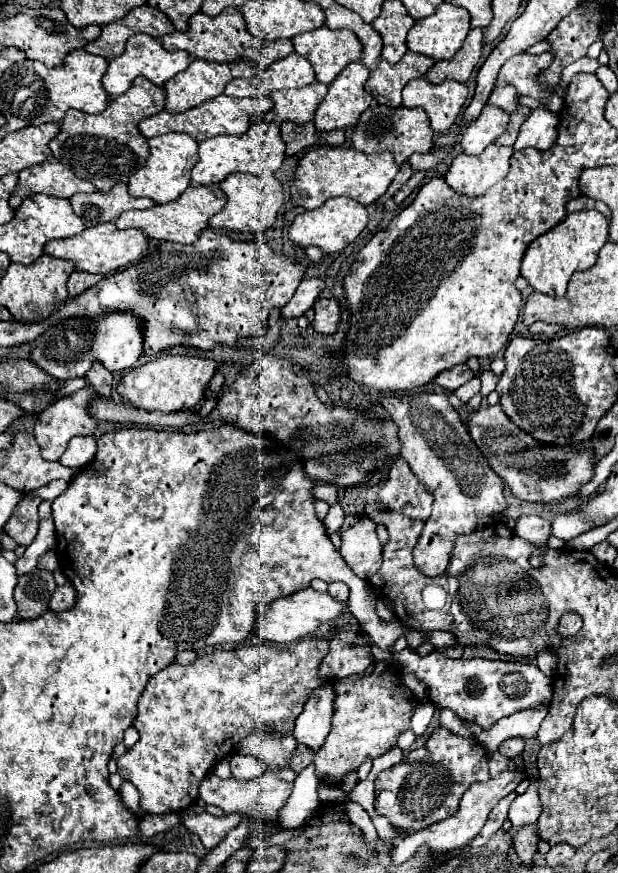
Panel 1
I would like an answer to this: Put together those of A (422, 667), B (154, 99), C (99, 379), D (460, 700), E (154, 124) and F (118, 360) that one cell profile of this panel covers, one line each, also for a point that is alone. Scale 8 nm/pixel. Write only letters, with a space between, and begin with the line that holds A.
A D
B
C
E
F

